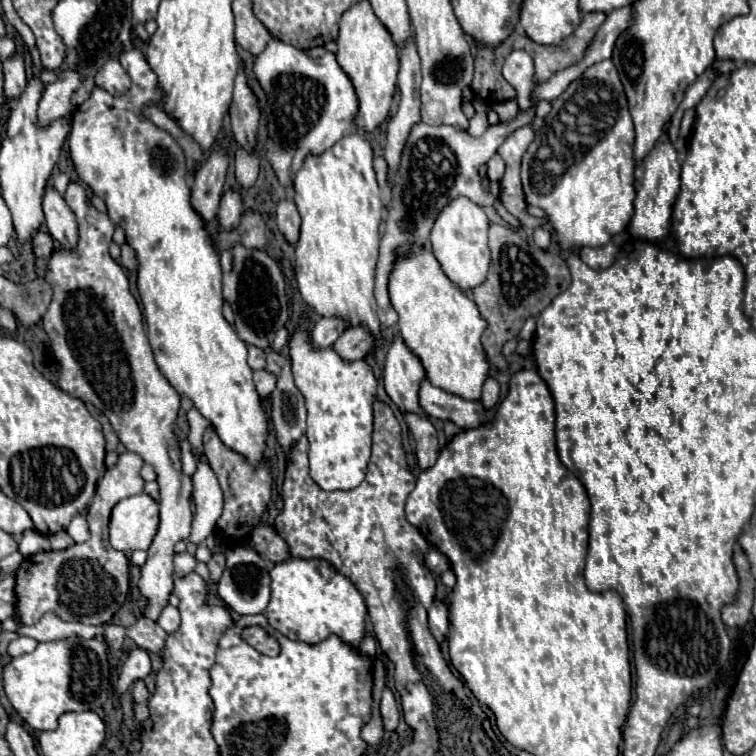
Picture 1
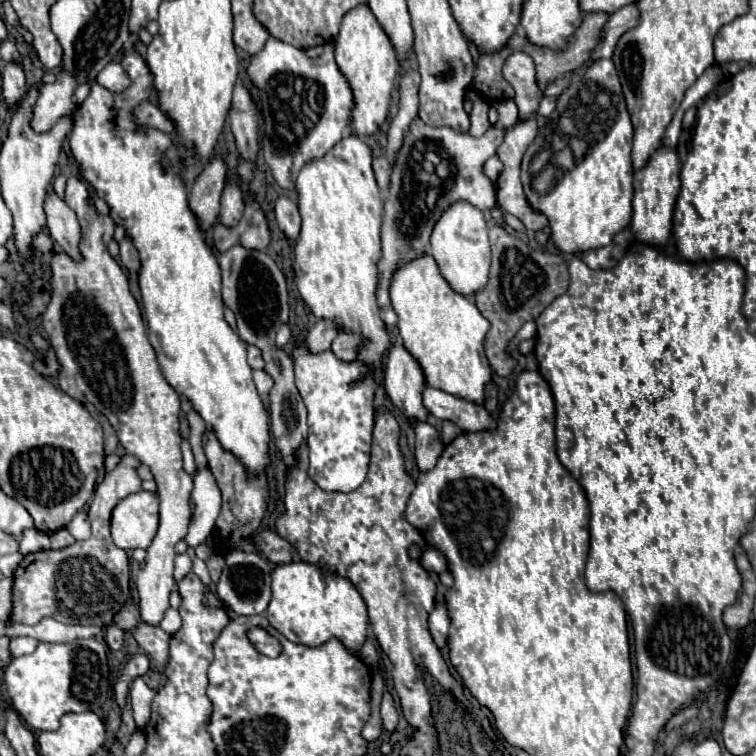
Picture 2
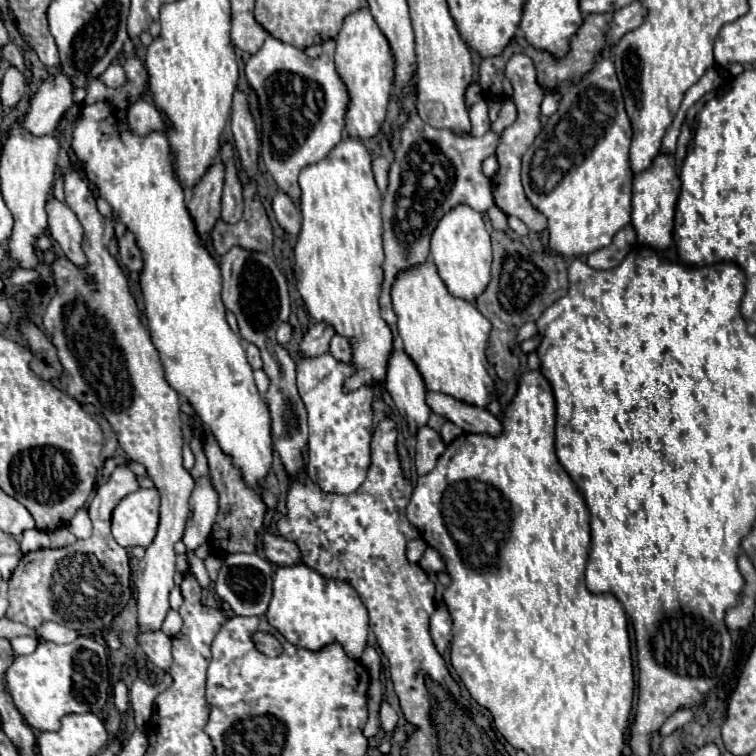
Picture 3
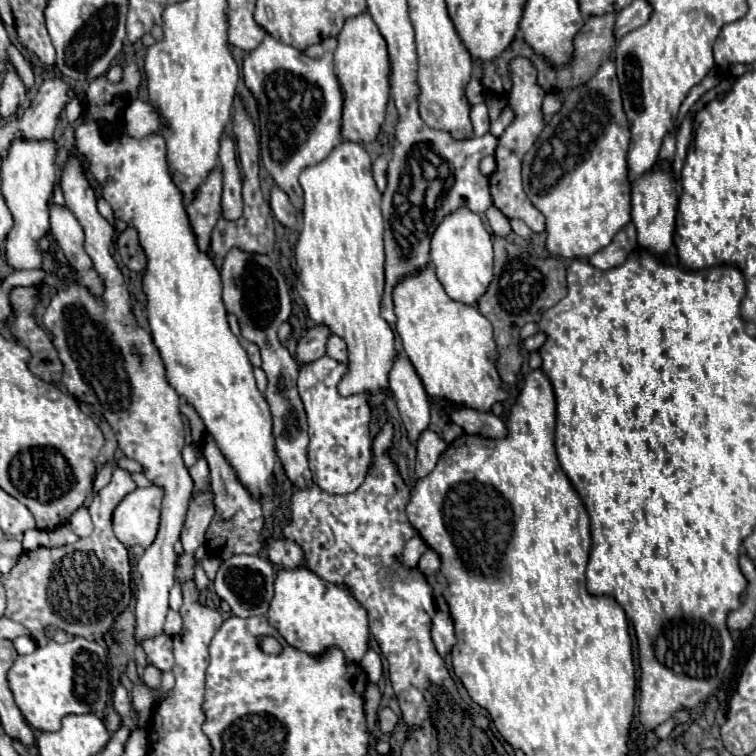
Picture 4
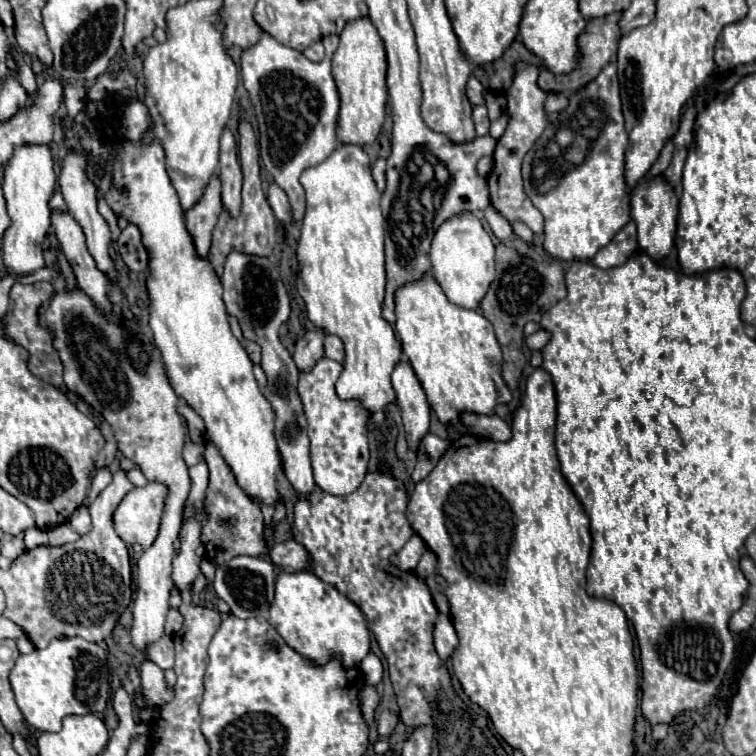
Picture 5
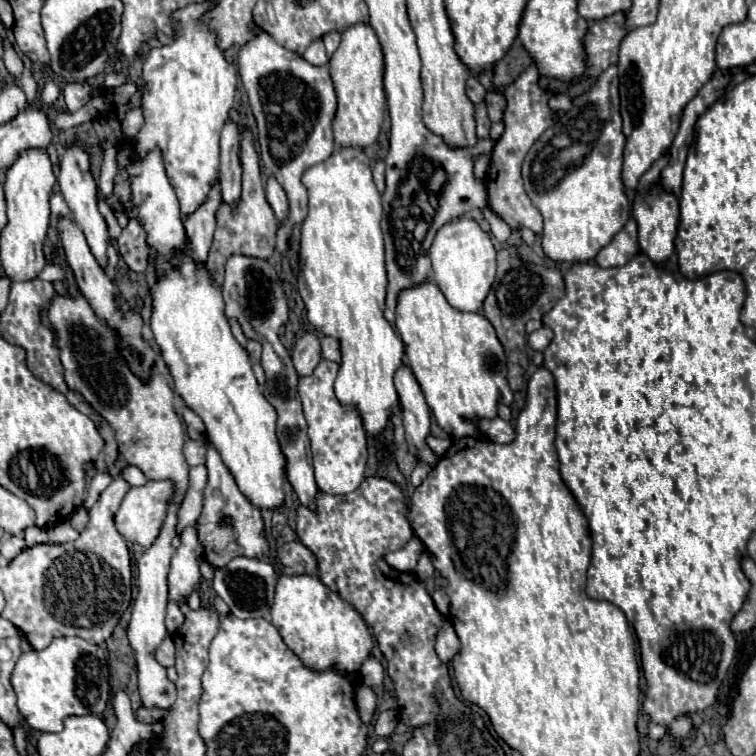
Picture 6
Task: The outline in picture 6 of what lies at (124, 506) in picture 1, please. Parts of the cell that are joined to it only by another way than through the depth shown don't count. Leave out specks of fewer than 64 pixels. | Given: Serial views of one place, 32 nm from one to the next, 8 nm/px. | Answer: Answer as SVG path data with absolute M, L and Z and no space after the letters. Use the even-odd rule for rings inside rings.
M150 480L140 488L130 488L114 516L116 530L122 534L122 538L126 542L138 542L144 548L150 548L162 528L162 522L166 516L166 506L168 506L168 500L172 498L172 492L174 492L172 484L164 482L164 480Z

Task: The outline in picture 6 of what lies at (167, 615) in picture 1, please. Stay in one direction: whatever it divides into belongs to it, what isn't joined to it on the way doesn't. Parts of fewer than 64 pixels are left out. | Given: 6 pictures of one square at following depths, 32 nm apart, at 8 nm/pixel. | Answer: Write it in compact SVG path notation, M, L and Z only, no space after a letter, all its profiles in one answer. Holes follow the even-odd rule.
M196 524L186 526L180 532L180 548L176 550L174 558L172 558L172 568L168 574L168 584L170 584L170 596L168 596L168 614L166 614L166 622L184 622L184 614L180 610L180 600L184 600L186 596L190 596L190 592L194 590L196 582L200 580L200 558L196 556L196 546L198 536L196 536Z

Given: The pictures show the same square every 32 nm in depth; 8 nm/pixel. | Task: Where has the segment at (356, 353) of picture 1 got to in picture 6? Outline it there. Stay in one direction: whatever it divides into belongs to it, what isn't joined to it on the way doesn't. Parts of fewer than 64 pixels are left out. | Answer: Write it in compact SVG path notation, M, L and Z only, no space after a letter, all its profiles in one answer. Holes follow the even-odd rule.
M330 336L322 338L322 358L340 362L340 342L336 338L330 338Z

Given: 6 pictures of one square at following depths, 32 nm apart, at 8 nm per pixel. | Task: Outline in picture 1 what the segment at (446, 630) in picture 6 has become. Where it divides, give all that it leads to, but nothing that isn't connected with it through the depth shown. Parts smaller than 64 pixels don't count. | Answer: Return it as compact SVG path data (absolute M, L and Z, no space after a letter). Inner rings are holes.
M434 600L434 604L428 610L428 622L430 622L430 632L436 636L438 642L444 640L446 632L448 632L448 608L442 600Z

